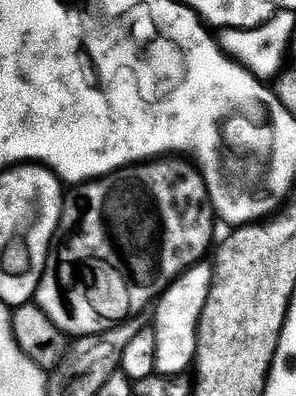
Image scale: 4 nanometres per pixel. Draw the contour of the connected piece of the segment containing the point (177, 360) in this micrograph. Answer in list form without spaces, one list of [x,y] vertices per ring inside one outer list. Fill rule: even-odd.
[[[199,262],[194,267],[187,268],[181,276],[177,276],[158,297],[153,309],[155,312],[152,327],[156,336],[154,371],[159,377],[162,375],[166,376],[165,378],[173,378],[191,371],[194,353],[198,347],[200,314],[204,310],[204,302],[208,298],[213,277],[213,267],[209,263]]]

